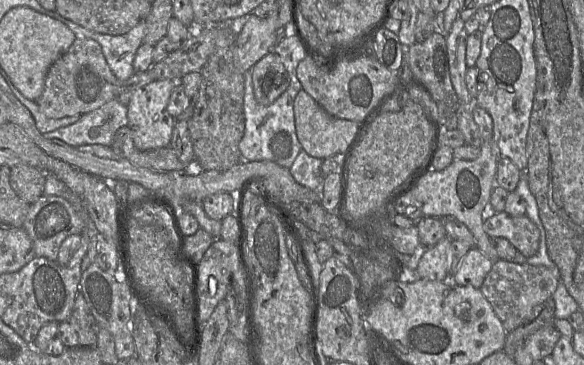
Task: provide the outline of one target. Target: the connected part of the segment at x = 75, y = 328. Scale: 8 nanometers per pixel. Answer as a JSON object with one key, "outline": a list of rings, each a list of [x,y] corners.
{"outline":[[[81,292],[76,296],[70,316],[59,323],[56,337],[66,348],[96,346],[98,326]]]}

